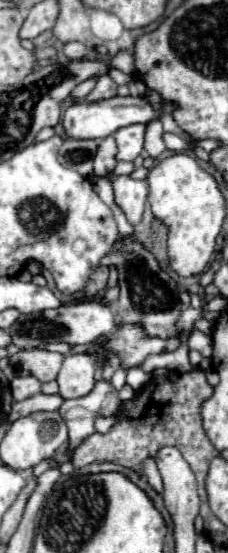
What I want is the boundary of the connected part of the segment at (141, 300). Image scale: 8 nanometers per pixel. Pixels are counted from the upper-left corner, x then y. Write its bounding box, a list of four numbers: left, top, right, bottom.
[102,236,184,340]

